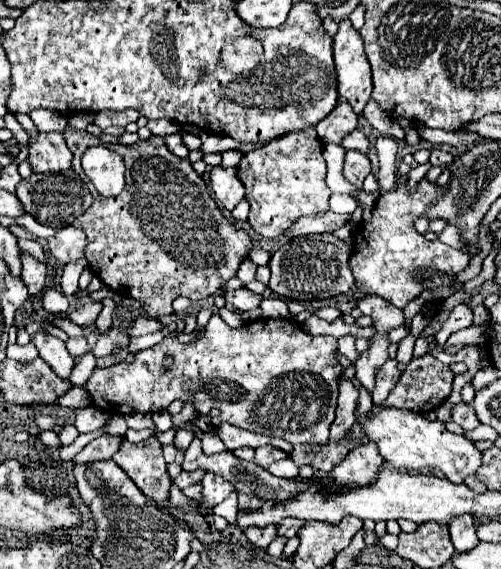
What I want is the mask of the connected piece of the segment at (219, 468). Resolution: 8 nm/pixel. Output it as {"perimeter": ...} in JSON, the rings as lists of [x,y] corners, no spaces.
{"perimeter":[[[223,451],[223,453],[217,453],[217,455],[199,455],[195,461],[185,461],[183,463],[183,469],[185,471],[193,471],[197,467],[203,467],[205,471],[211,471],[215,475],[221,475],[225,477],[227,481],[233,483],[233,487],[239,491],[239,493],[249,493],[249,495],[259,495],[271,503],[281,503],[293,495],[297,495],[299,491],[305,491],[309,485],[313,485],[313,481],[295,481],[295,479],[279,479],[271,473],[267,473],[263,467],[257,467],[255,463],[251,461],[243,461],[243,459],[237,459],[233,455],[233,451]]]}

